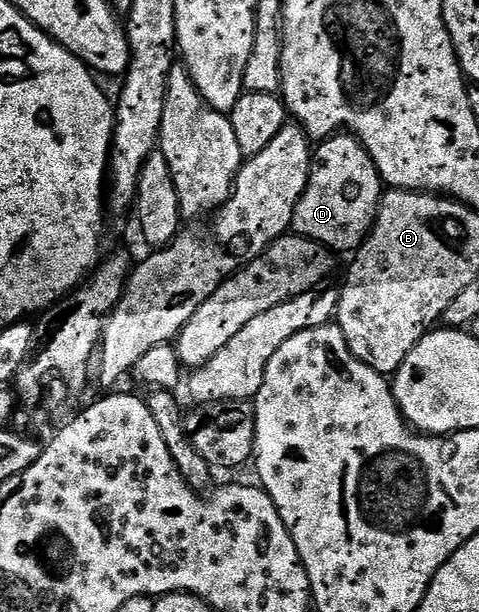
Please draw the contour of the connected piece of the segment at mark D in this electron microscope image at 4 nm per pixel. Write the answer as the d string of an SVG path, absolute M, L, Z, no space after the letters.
M338 134L322 140L313 148L313 165L309 168L309 181L303 190L303 198L295 206L292 231L323 245L334 253L356 253L361 243L369 237L377 220L377 207L381 205L383 181L375 162L356 136Z

